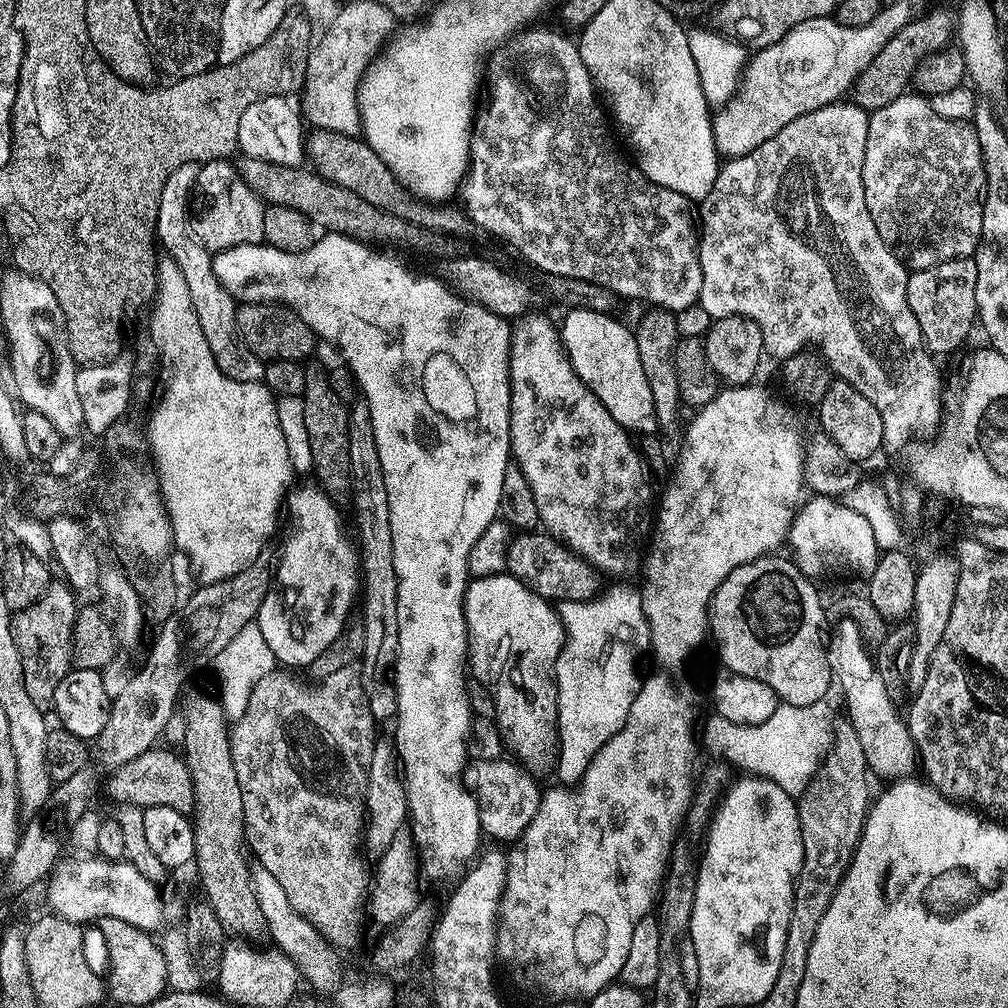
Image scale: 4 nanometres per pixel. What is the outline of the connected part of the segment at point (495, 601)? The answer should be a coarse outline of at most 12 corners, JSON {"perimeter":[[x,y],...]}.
{"perimeter":[[510,575],[464,591],[468,654],[503,747],[529,776],[560,757],[564,623]]}

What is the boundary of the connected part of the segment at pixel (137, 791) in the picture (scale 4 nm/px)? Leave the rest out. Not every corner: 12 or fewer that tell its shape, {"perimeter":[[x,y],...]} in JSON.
{"perimeter":[[151,747],[107,778],[113,805],[170,806],[196,799],[177,753]]}

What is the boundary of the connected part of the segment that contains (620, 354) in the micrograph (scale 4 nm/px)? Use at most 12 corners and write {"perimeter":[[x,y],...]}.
{"perimeter":[[574,308],[560,341],[629,433],[655,433],[635,331]]}

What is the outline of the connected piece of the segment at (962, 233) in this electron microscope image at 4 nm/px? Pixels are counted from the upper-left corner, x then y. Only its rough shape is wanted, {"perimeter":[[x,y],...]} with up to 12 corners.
{"perimeter":[[899,96],[862,182],[912,270],[971,257],[988,178],[971,123]]}

